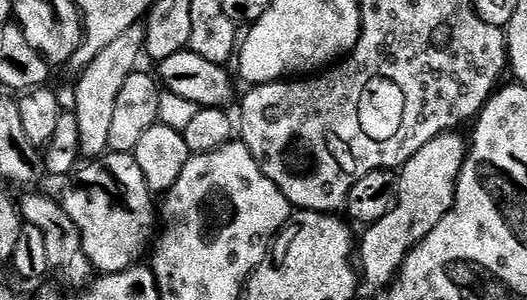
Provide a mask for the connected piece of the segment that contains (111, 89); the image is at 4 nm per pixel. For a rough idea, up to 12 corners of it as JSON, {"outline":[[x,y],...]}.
{"outline":[[129,26],[75,84],[79,154],[109,149],[125,78],[140,67],[147,29]]}

